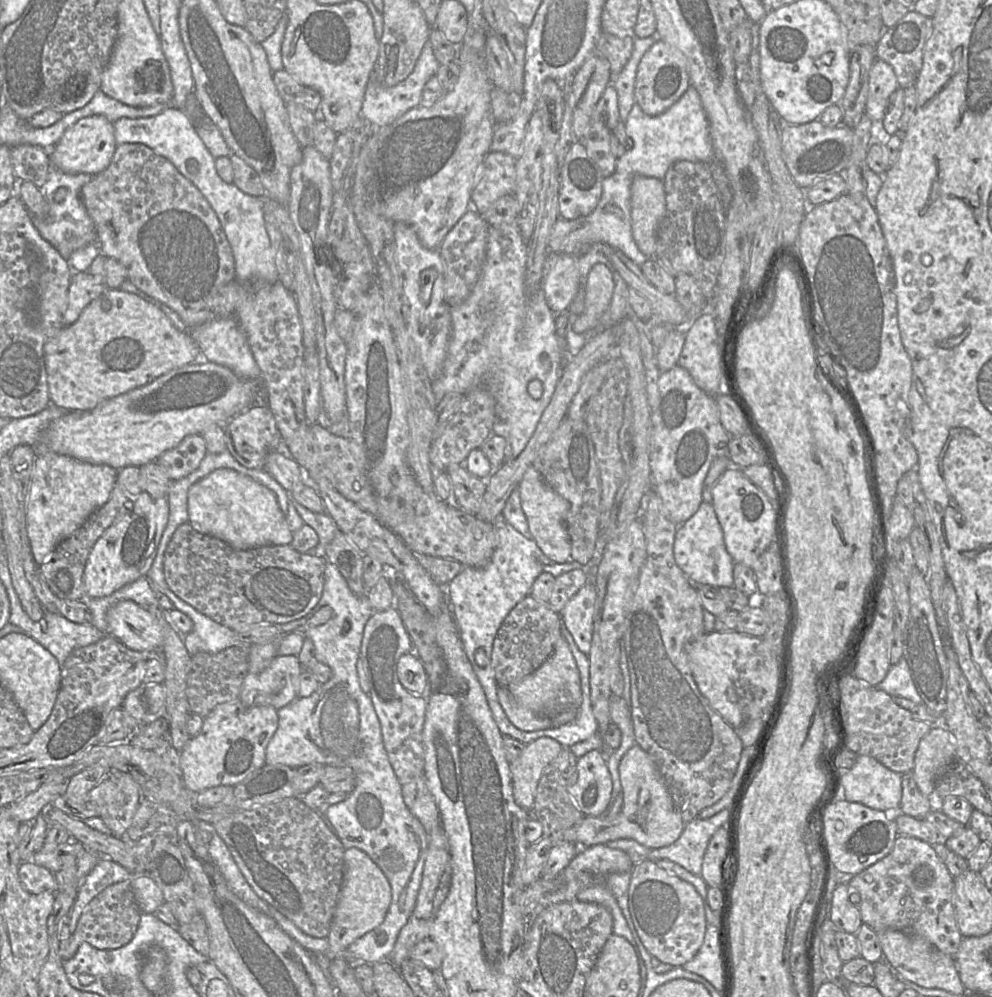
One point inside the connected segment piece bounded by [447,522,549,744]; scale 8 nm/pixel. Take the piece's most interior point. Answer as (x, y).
(480, 598)

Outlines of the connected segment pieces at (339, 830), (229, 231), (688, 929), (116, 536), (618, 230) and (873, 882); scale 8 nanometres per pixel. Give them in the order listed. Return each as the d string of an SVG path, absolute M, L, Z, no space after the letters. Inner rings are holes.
M328 562L326 564L326 569L325 569L325 584L324 584L324 589L323 589L323 593L322 593L322 597L319 600L318 604L316 605L316 607L314 607L312 609L312 611L309 613L309 615L304 616L298 620L294 620L291 622L288 622L286 624L274 624L274 625L278 625L278 628L280 629L281 632L281 636L284 636L286 634L288 634L289 632L294 632L297 629L303 627L307 621L309 620L309 618L314 615L320 608L322 608L323 606L330 606L334 613L333 613L333 617L326 622L325 624L319 625L319 626L314 626L314 627L309 627L306 631L305 631L305 637L309 637L314 644L314 648L315 648L315 658L317 661L324 663L326 665L328 665L332 671L331 677L330 679L326 682L326 683L322 683L320 684L319 688L310 696L308 697L297 697L292 703L288 704L287 706L282 707L281 709L278 710L278 727L273 735L273 737L271 738L267 748L266 748L266 753L265 753L265 763L266 765L275 765L275 764L283 764L283 765L287 765L289 767L292 768L296 768L298 769L301 766L305 766L308 764L312 764L312 763L317 763L317 764L322 764L324 766L336 766L336 767L350 767L355 775L355 787L352 790L352 792L350 792L349 794L347 794L347 797L339 802L339 803L335 803L332 804L329 808L327 808L324 817L327 820L328 825L334 830L334 832L336 833L337 837L339 838L339 840L341 841L343 847L345 849L350 849L350 848L358 848L362 851L364 851L370 858L371 860L381 869L381 871L383 872L384 876L386 877L386 879L388 880L390 887L391 887L391 903L389 905L388 911L386 913L386 916L384 918L384 920L382 921L382 923L377 926L376 928L372 929L371 931L369 931L368 933L366 933L365 935L363 935L362 937L356 939L353 943L351 943L346 951L345 951L345 955L343 955L343 957L348 960L355 960L357 962L365 962L365 963L369 963L369 964L374 964L376 962L381 962L383 960L387 960L389 955L391 954L395 942L397 940L397 937L399 935L400 930L403 928L403 926L407 923L407 921L409 920L414 908L415 908L415 904L416 904L416 900L417 900L417 895L419 892L419 888L421 885L421 880L422 880L422 874L423 874L423 869L424 869L424 864L425 864L425 860L427 857L427 852L428 852L428 846L429 846L429 838L428 835L423 827L423 825L421 824L421 822L411 814L411 812L409 811L409 809L407 808L407 806L404 803L403 800L403 796L402 796L402 786L399 783L395 772L392 768L392 765L388 759L388 755L386 752L386 749L384 747L384 743L383 743L383 738L382 738L382 733L381 733L381 726L380 726L380 722L379 719L377 717L377 714L375 712L373 703L370 699L370 697L368 696L367 693L365 693L359 684L359 678L358 678L358 673L357 673L357 662L358 662L358 658L360 655L360 649L361 649L361 643L362 643L362 639L363 639L363 634L364 634L364 629L366 626L366 623L368 622L368 620L370 619L370 617L375 613L375 610L373 609L373 607L370 604L369 598L367 593L365 595L362 596L357 596L355 595L351 589L349 588L345 578L343 577L343 575L340 573L340 571L337 569L337 567ZM348 622L350 624L349 630L345 631L344 630L344 624Z
M168 105L162 113L155 116L135 119L120 118L113 123L113 126L117 145L125 143L140 143L146 145L156 154L169 160L175 168L202 193L217 214L230 243L235 260L235 280L243 284L275 283L279 281L274 249L265 226L262 198L248 195L242 192L234 183L228 184L221 179L215 168L216 159L198 136L195 125L184 110Z
M645 860L632 869L628 903L634 928L650 955L661 963L682 967L697 954L707 922L703 900L693 885Z
M142 491L131 499L124 513L103 532L89 553L83 574L86 596L106 597L140 577L145 577L155 559L168 516L166 497L153 498Z
M690 85L688 87L688 89L686 90L686 92L682 95L682 97L674 104L672 105L668 110L666 110L664 113L658 115L658 116L648 116L646 115L641 108L639 107L639 105L637 103L635 103L627 117L627 119L624 121L624 125L626 128L626 133L627 136L629 136L629 138L632 140L633 142L633 146L630 150L628 150L627 152L625 152L621 157L619 157L616 161L616 168L615 171L612 175L606 177L603 179L603 183L602 183L602 194L601 197L599 199L599 202L597 204L597 206L595 207L595 209L588 215L577 218L575 220L566 220L566 219L558 219L555 223L555 225L553 226L551 235L550 235L550 239L549 239L549 251L550 253L564 253L564 254L570 254L570 255L578 255L581 253L585 253L587 251L584 251L586 248L591 248L593 245L596 244L606 244L609 245L613 248L616 248L618 250L620 250L622 253L625 254L625 256L627 256L631 261L633 261L636 265L641 266L644 262L646 262L648 259L653 259L653 258L649 258L648 256L644 255L637 247L633 236L632 236L632 230L631 230L631 204L630 204L630 187L631 187L631 183L632 180L634 178L634 176L636 175L642 175L642 176L646 176L646 177L651 177L651 178L657 178L660 180L663 180L666 172L668 171L668 169L670 168L670 166L680 160L688 160L688 161L695 161L695 162L705 162L705 163L711 163L711 162L715 162L716 161L716 154L713 148L713 144L711 141L711 136L710 136L710 126L709 126L709 122L706 116L706 113L703 109L702 103L701 103L701 99L700 96L697 92L697 90L695 89L694 86Z
M898 835L891 852L887 856L885 856L884 858L873 864L872 866L862 871L861 873L853 876L848 881L848 886L849 886L849 895L855 892L858 892L860 895L859 911L861 914L862 922L864 924L868 925L877 932L887 929L894 929L915 934L928 940L939 951L943 952L944 954L947 954L952 957L956 956L963 936L961 935L958 929L954 909L954 878L950 874L945 863L938 857L937 853L934 850L933 845L924 842L916 837Z

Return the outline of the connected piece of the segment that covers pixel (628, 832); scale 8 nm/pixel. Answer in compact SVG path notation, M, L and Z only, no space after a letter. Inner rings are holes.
M637 744L622 758L619 774L624 795L621 812L615 818L584 817L576 827L576 844L589 847L618 839L633 839L651 850L673 844L686 823L675 809L666 782L652 758Z

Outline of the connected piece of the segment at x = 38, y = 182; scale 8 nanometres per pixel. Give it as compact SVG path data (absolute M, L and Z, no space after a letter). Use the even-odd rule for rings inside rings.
M20 144L11 147L10 158L15 177L32 182L38 189L43 187L49 171L46 150L29 144Z

